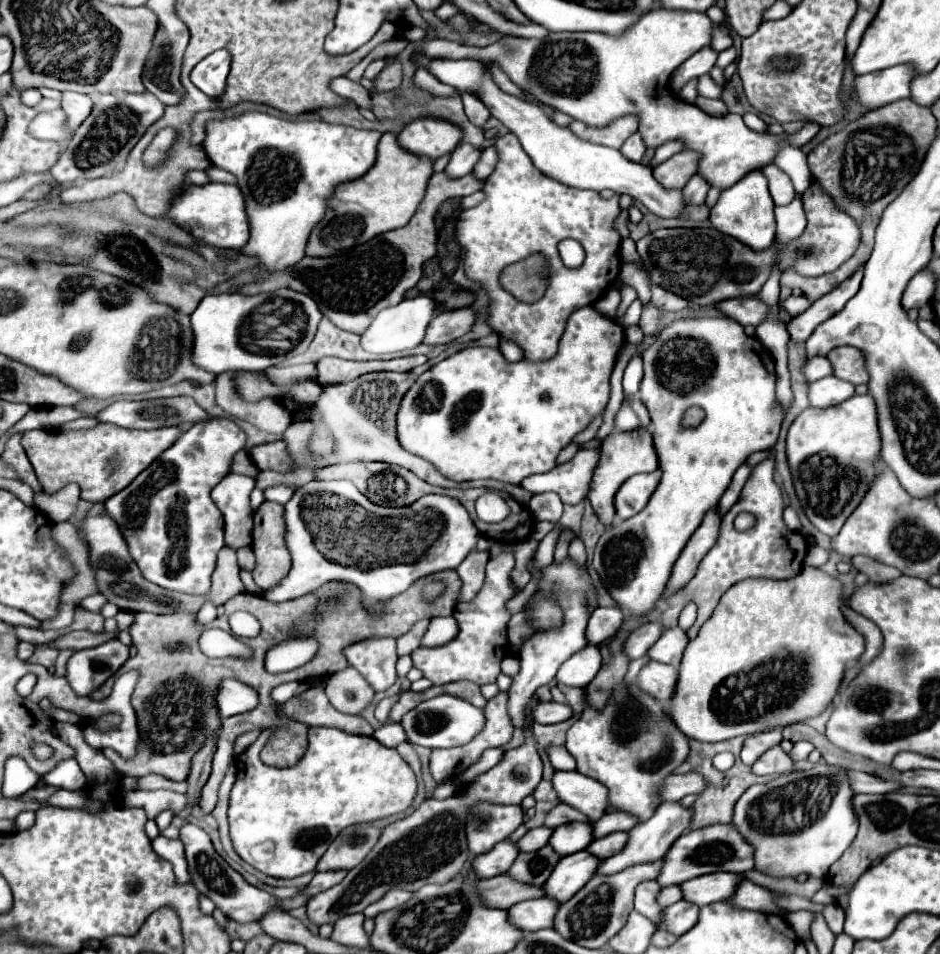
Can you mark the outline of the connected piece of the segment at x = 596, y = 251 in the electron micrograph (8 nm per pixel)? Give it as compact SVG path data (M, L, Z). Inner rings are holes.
M513 133L497 137L493 147L497 149L499 161L497 161L493 175L489 175L485 179L485 187L483 187L485 199L477 207L467 209L459 215L459 221L455 225L455 237L465 253L465 259L463 259L465 275L473 283L477 283L481 289L485 289L485 293L489 295L487 325L491 327L491 331L497 333L501 339L509 339L509 341L517 343L523 349L523 355L527 361L545 361L545 359L557 355L557 333L563 331L563 329L559 329L559 323L565 323L567 317L575 309L583 307L583 303L597 303L597 299L601 299L605 289L611 287L615 283L615 279L619 277L619 271L621 271L619 243L621 243L621 239L611 227L615 217L619 215L619 203L617 203L619 195L615 195L611 199L603 199L597 191L573 189L573 187L561 185L559 181L543 175L531 163L529 155L523 151L521 143L517 141L517 137ZM567 237L579 241L585 249L585 261L577 269L565 267L557 253L557 243ZM535 253L541 253L547 261L547 271L549 271L547 289L539 301L521 303L513 295L509 295L507 291L501 289L499 273L505 265L523 261Z

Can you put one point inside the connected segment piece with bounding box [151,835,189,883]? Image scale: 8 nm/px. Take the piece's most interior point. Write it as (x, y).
(171, 849)

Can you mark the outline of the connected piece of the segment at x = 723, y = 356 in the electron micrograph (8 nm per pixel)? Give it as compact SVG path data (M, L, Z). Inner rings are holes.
M695 317L677 319L667 325L655 339L651 347L643 351L643 381L639 397L651 417L651 435L657 447L661 481L651 495L647 507L631 519L625 519L609 527L597 543L593 567L601 581L607 585L611 597L619 603L625 615L645 615L657 607L665 583L671 575L671 567L677 561L681 549L701 525L707 511L717 507L725 487L729 487L733 473L745 459L755 451L765 451L775 445L779 427L783 421L781 411L777 411L775 395L775 363L769 351L757 337L749 337L733 319L727 317ZM689 407L701 407L705 419L701 425L683 429L681 415Z

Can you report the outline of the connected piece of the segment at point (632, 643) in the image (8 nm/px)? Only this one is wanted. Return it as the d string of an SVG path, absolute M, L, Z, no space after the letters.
M649 621L643 623L641 627L637 627L635 631L629 633L629 641L625 643L625 653L629 655L629 659L639 659L647 653L647 649L661 637L663 633L663 623L657 621Z

